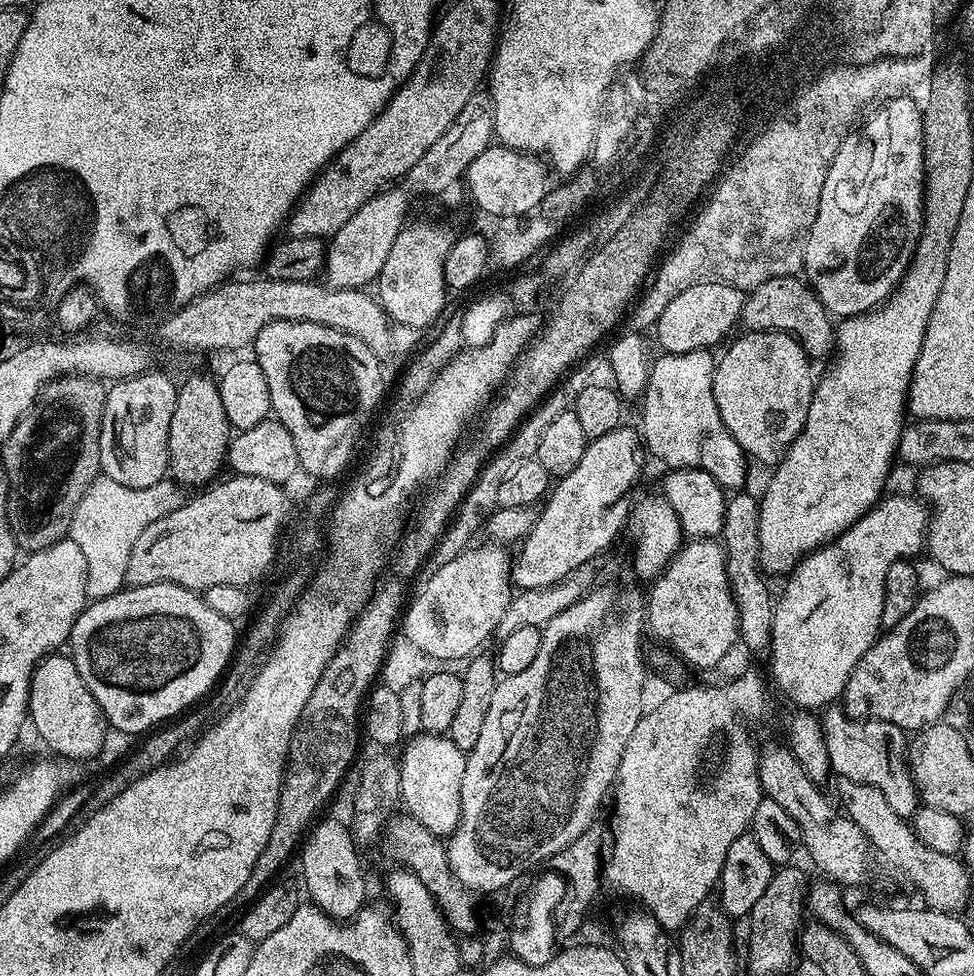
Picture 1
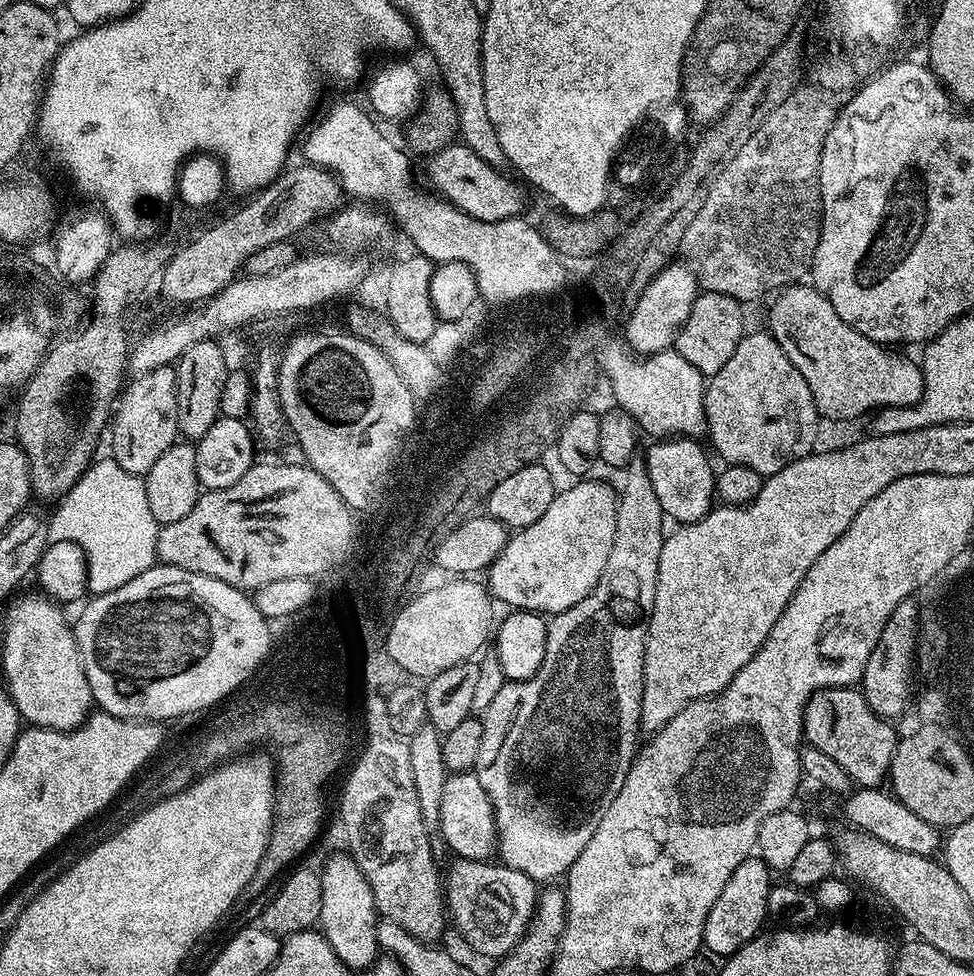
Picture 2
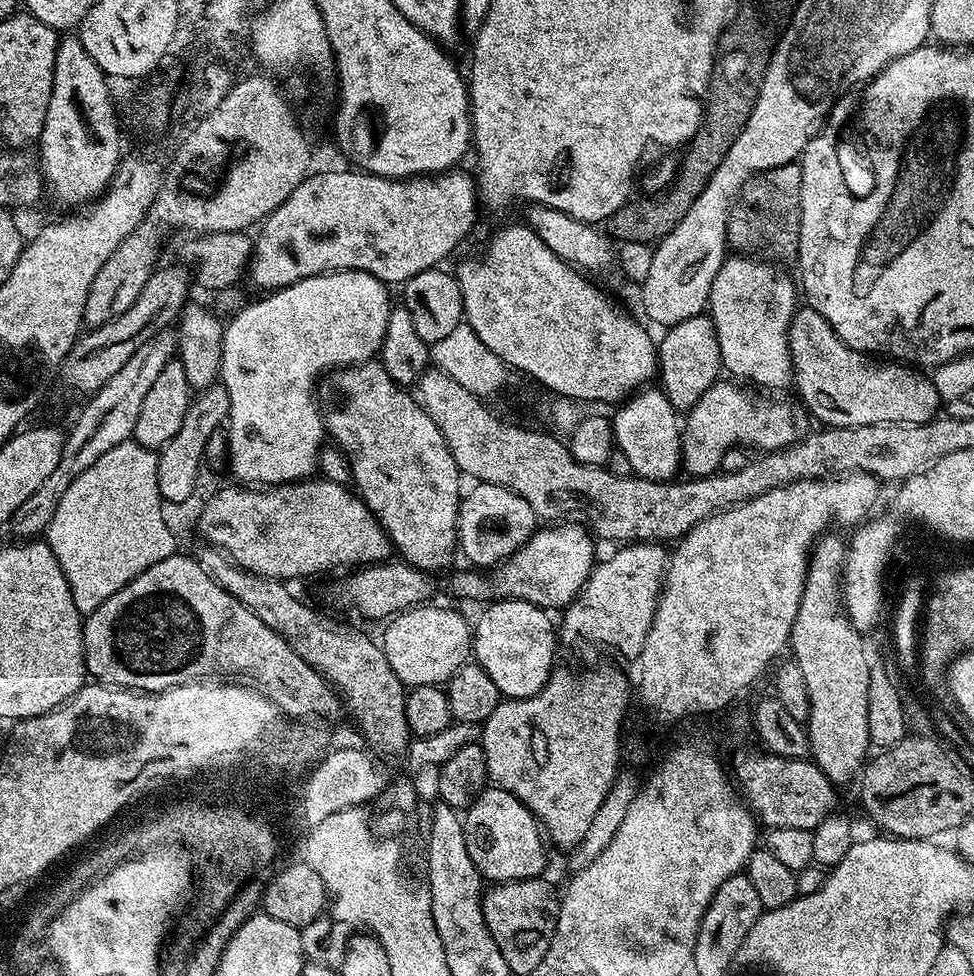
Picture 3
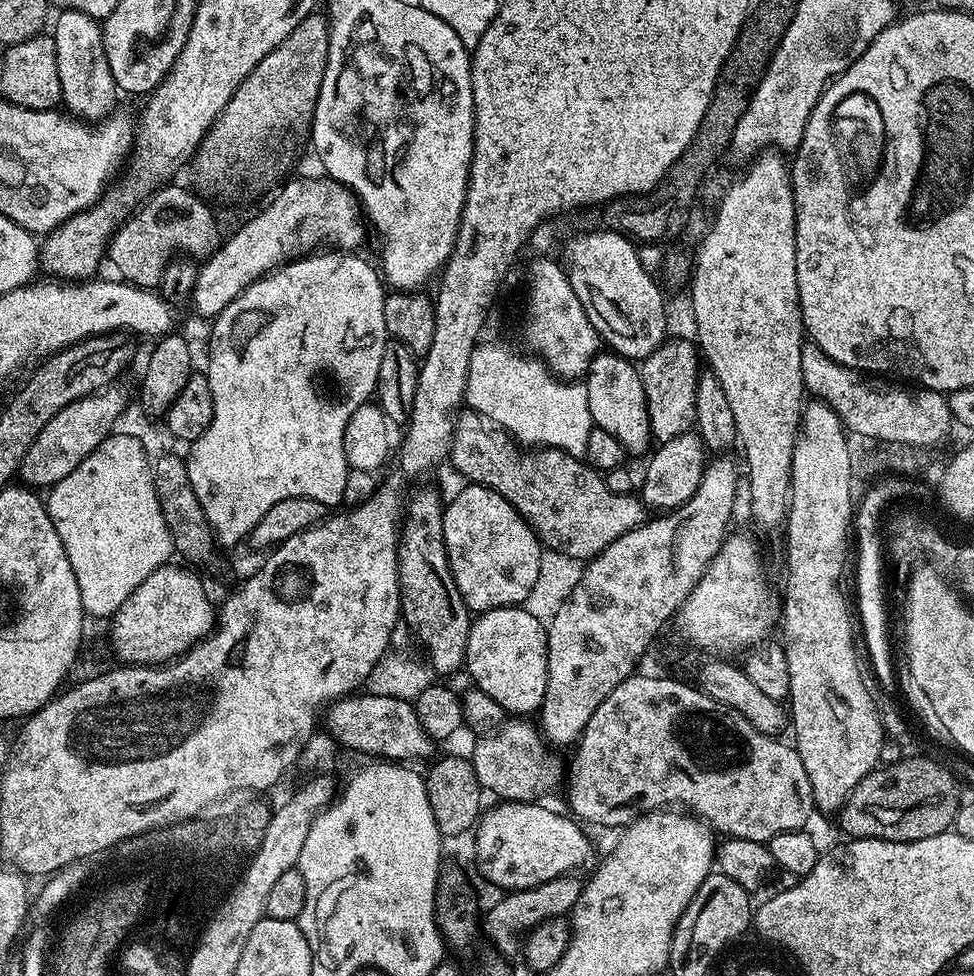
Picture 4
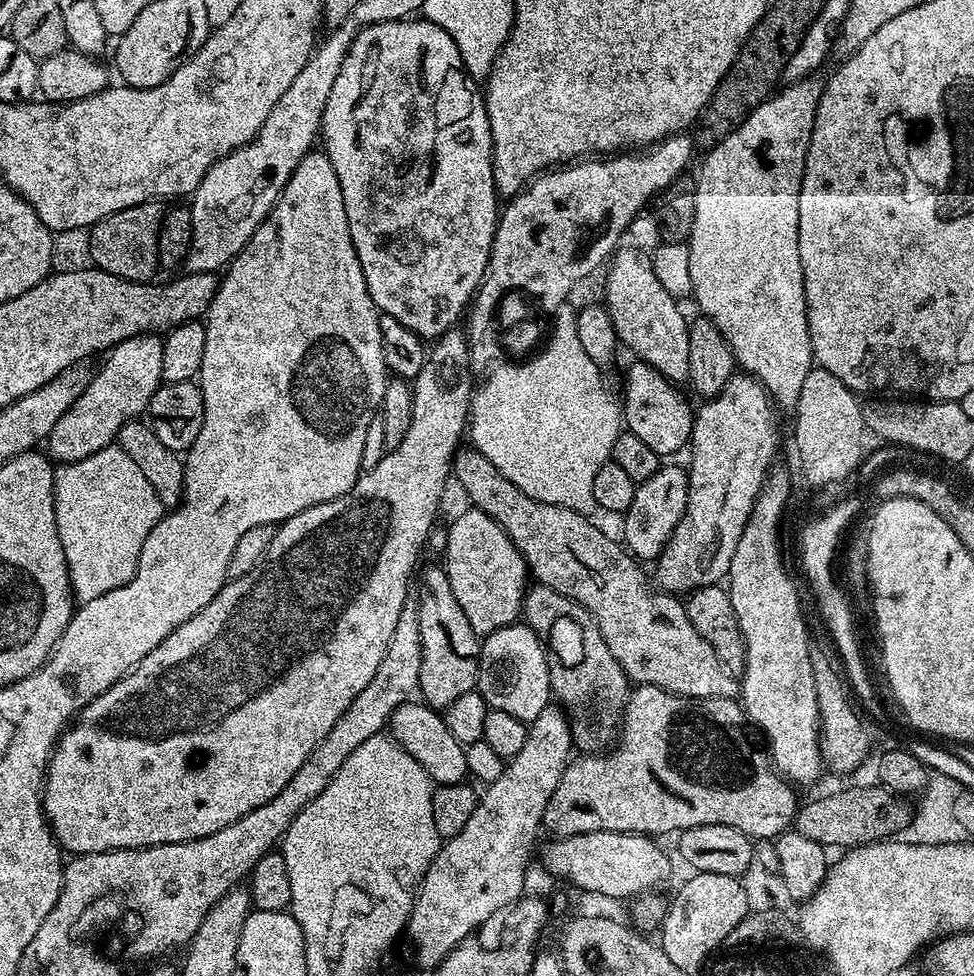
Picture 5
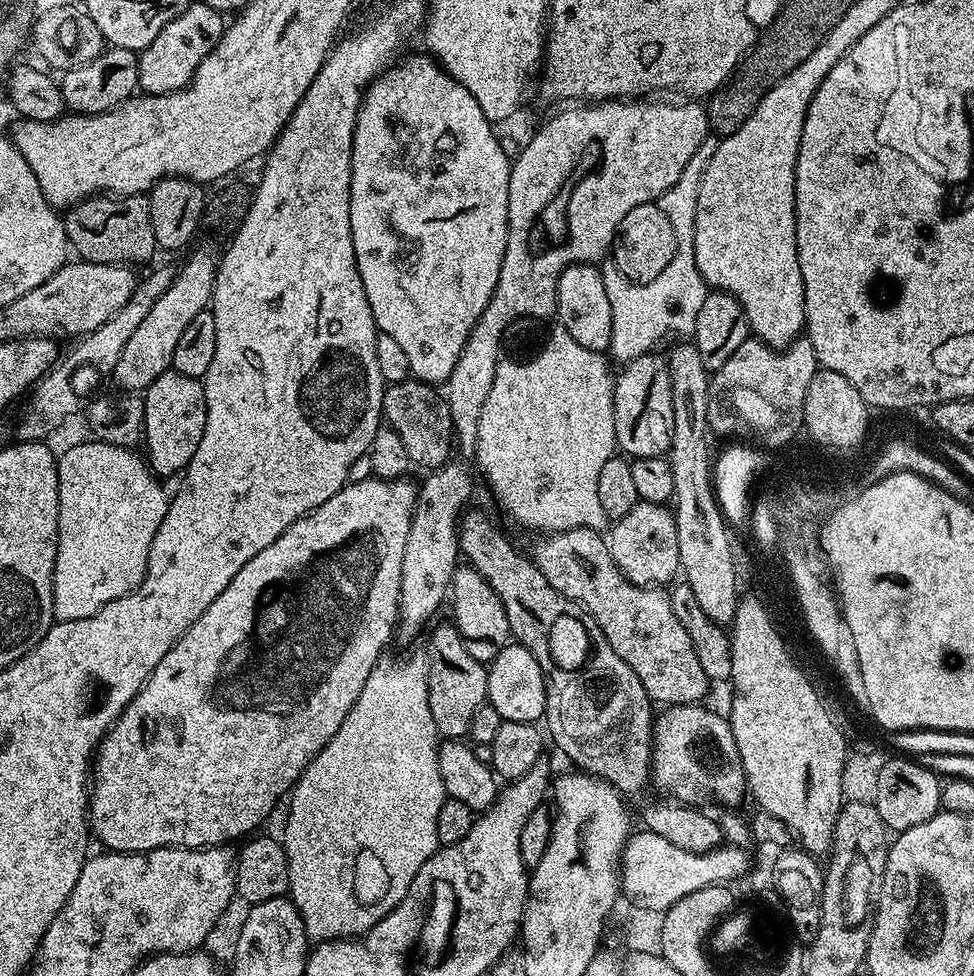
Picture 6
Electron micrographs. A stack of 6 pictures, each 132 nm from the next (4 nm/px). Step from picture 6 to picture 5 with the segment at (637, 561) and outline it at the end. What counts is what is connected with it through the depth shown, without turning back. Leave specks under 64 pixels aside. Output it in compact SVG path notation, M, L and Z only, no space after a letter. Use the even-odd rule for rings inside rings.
M676 462L665 463L646 482L636 485L634 502L630 502L627 512L623 513L624 536L623 543L629 552L636 557L637 561L655 561L660 551L666 546L670 534L678 526L682 514L686 510L688 501L688 474L687 471Z

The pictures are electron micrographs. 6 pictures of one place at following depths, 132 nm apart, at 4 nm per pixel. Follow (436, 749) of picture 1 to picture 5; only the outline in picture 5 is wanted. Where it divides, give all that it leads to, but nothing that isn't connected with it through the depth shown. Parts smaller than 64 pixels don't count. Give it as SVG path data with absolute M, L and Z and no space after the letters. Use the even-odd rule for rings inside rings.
M591 832L577 836L562 836L549 839L544 848L544 868L560 880L569 880L579 891L593 891L594 894L608 895L619 902L627 896L639 898L656 890L656 887L668 876L668 856L659 848L651 836L631 832Z

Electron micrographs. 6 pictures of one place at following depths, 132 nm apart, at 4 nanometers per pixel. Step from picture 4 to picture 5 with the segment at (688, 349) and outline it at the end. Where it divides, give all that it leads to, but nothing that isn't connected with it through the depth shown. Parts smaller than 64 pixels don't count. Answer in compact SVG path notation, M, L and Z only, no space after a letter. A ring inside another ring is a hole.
M632 362L624 376L624 400L622 396L622 420L627 431L646 442L654 454L672 458L675 452L689 447L692 438L693 405L684 401L681 389L649 364Z

